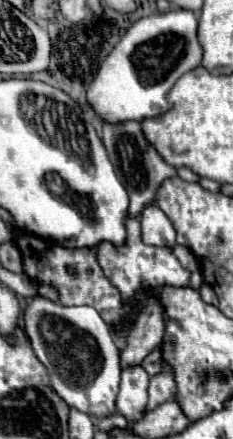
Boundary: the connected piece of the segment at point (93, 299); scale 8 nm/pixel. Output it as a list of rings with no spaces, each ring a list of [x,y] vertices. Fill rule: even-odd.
[[[30,234],[16,238],[16,242],[18,242],[18,246],[24,254],[24,260],[26,260],[26,268],[24,268],[26,276],[36,282],[56,286],[60,290],[60,304],[64,304],[64,306],[88,304],[98,310],[98,314],[104,318],[104,322],[108,326],[112,326],[128,316],[128,310],[122,304],[120,292],[102,274],[92,248],[64,248],[58,244],[52,246],[40,238],[30,236]],[[68,268],[72,268],[72,272]]]

